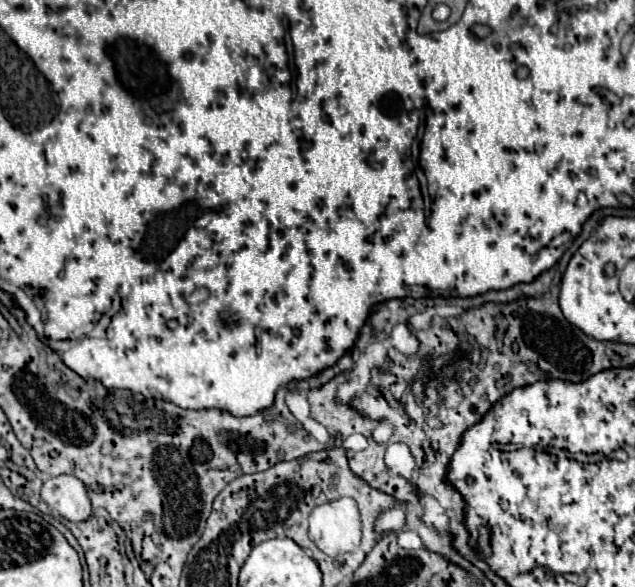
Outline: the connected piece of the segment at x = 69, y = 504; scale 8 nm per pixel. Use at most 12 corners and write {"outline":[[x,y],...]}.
{"outline":[[70,474],[42,486],[42,500],[66,520],[90,516],[86,486]]}

